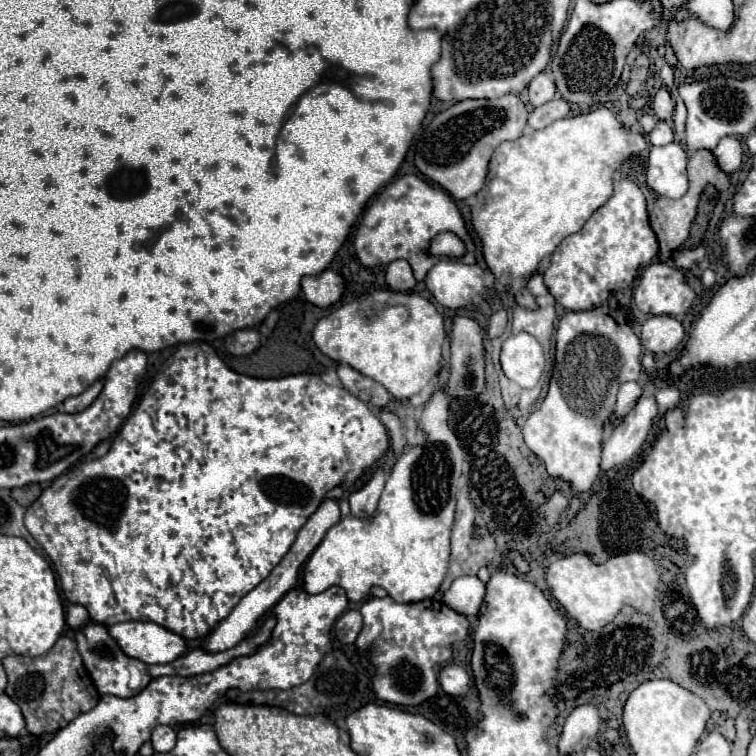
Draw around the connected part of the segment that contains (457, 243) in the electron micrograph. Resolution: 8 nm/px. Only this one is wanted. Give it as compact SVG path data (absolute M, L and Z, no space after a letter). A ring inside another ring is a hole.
M441 233L431 241L433 255L445 255L445 257L461 257L465 253L465 247L461 245L461 239L453 233Z

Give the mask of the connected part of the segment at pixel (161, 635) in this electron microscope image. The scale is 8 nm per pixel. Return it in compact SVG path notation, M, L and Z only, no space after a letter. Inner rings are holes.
M151 621L115 623L107 631L127 657L139 659L145 665L171 663L187 649L183 637Z

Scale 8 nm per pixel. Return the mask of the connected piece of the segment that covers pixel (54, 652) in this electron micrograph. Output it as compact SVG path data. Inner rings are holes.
M63 635L57 639L53 649L41 657L5 657L3 667L9 677L7 695L21 707L27 721L27 733L33 737L51 735L65 727L73 717L93 709L99 701L99 693L83 665L73 637Z

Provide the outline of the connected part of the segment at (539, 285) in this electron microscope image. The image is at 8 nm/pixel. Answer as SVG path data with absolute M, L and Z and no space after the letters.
M541 273L531 275L531 279L529 279L527 287L531 289L531 293L533 293L533 295L545 295L545 293L547 293L547 289L545 289L545 285L543 285L543 275L541 275Z

